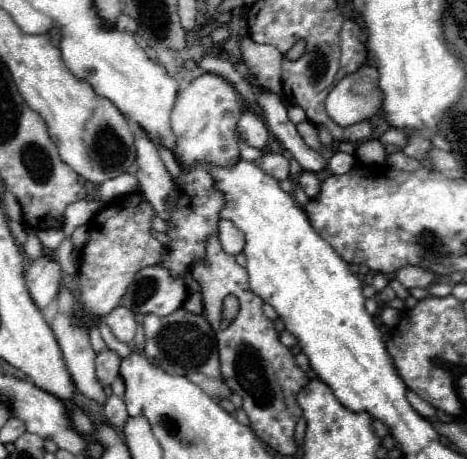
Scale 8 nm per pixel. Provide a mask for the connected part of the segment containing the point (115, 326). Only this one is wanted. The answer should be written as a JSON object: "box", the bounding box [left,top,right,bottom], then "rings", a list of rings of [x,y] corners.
{"box":[104,306,136,344],"rings":[[[118,306],[110,314],[106,314],[104,320],[120,342],[132,344],[132,338],[134,338],[134,332],[136,332],[136,314],[132,310]]]}

